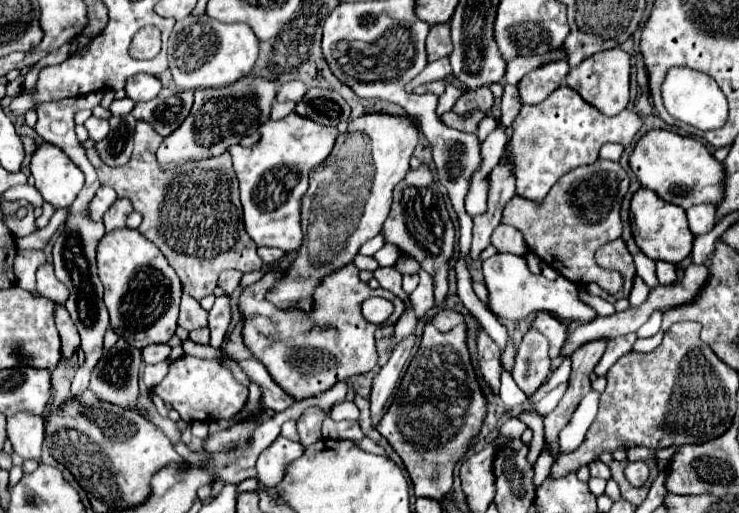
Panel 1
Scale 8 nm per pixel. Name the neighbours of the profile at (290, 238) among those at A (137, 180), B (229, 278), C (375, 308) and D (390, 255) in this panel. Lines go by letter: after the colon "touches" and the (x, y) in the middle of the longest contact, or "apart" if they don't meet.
A: touches (240, 201)
B: apart
C: apart
D: apart

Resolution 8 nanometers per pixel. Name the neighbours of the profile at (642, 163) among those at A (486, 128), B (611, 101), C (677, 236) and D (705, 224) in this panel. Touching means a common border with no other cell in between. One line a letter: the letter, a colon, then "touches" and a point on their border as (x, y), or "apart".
A: apart
B: apart
C: touches (662, 198)
D: touches (700, 204)

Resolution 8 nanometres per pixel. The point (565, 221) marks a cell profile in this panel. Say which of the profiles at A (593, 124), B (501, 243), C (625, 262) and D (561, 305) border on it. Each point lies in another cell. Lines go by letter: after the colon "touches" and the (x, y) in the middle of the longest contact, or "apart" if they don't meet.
A: touches (555, 183)
B: touches (519, 230)
C: touches (608, 268)
D: touches (568, 279)

